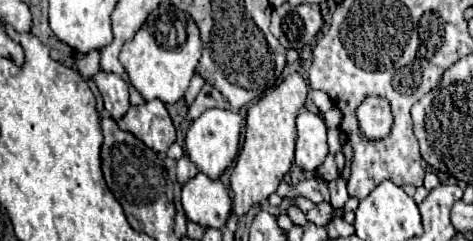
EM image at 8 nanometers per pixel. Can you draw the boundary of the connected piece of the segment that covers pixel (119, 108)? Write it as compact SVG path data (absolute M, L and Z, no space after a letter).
M102 70L96 72L92 76L92 80L94 80L94 84L98 86L98 90L104 96L104 106L106 106L108 114L114 120L122 118L128 112L128 108L130 108L130 100L128 100L130 84L124 78L116 76L116 74L106 74Z

